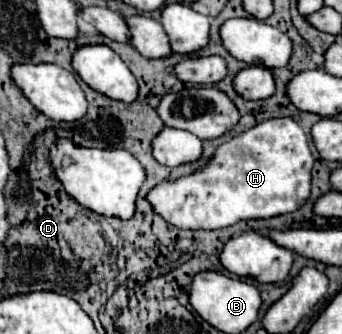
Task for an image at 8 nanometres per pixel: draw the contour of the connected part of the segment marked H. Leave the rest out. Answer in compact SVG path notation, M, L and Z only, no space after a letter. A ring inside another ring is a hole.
M271 118L253 126L241 136L235 136L233 140L221 144L211 162L203 170L183 176L175 182L157 184L149 192L147 200L151 202L157 214L161 214L169 224L177 228L217 230L233 226L241 220L273 218L299 210L311 196L311 168L313 168L313 154L309 150L309 142L303 128L291 118Z

